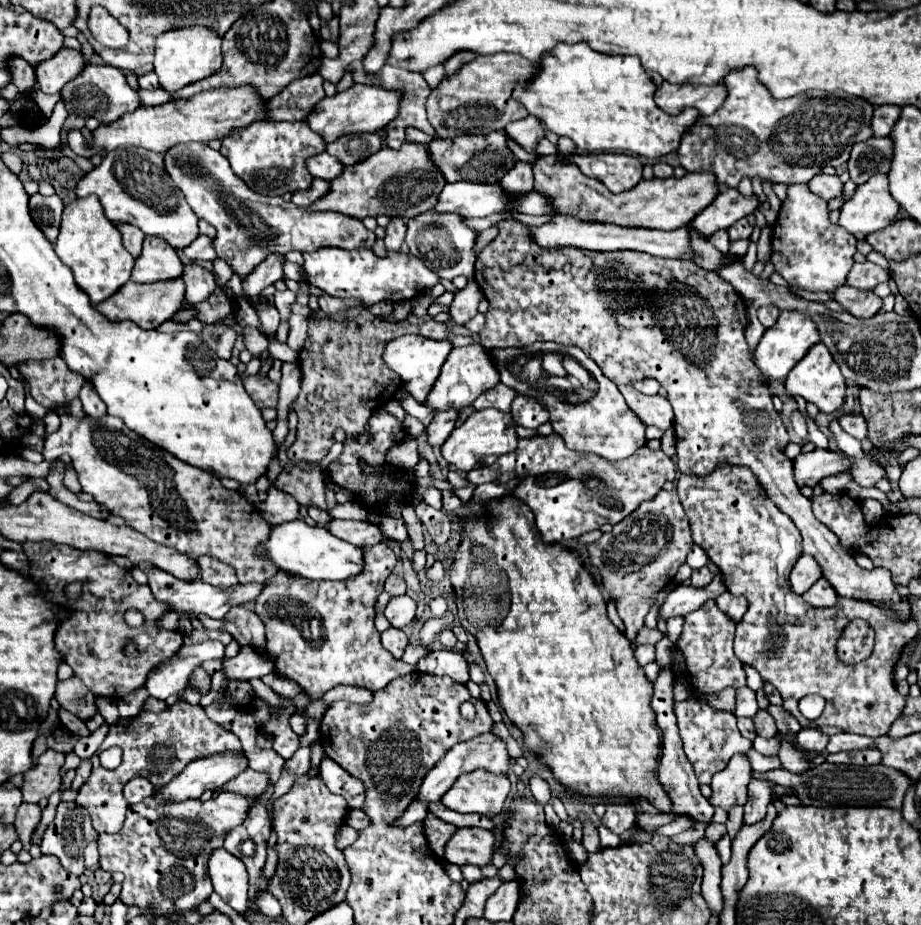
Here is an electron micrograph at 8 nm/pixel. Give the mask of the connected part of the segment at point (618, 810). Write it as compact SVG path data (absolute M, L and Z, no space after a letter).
M612 804L606 808L606 814L602 816L602 824L614 834L622 834L634 826L634 810L630 806Z

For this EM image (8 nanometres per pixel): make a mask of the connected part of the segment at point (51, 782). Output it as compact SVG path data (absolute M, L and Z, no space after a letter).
M46 750L40 756L38 764L24 774L24 782L20 786L24 802L38 802L58 790L62 786L58 774L62 764L64 764L64 754L56 750Z

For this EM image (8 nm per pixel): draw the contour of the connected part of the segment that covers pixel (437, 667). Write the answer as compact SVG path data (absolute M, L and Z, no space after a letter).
M432 650L422 656L416 664L416 670L422 674L436 674L436 676L450 676L456 682L466 684L470 680L468 666L462 654L452 650Z

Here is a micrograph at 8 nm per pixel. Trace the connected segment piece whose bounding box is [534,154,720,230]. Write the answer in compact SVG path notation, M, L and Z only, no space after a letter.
M560 154L540 156L534 162L534 190L550 198L558 214L574 214L574 218L590 218L590 222L614 222L616 226L638 226L652 230L674 230L688 226L694 214L706 208L720 192L720 184L714 180L714 174L688 172L684 178L642 180L632 190L614 194L596 178L584 176L578 166L564 162Z

